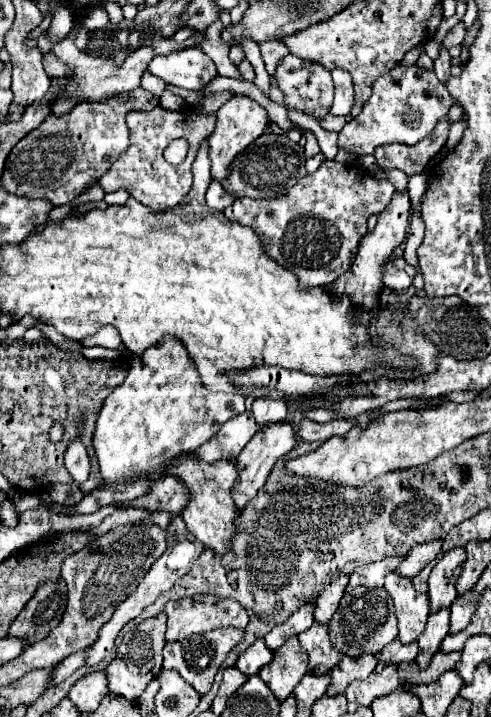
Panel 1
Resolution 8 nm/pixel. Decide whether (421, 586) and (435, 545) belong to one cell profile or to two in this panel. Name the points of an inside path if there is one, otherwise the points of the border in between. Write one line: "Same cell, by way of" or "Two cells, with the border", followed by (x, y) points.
Two cells, with the border (412, 579), (414, 578), (414, 576), (416, 576), (416, 574), (419, 574), (430, 562), (433, 562), (435, 559), (438, 559)

